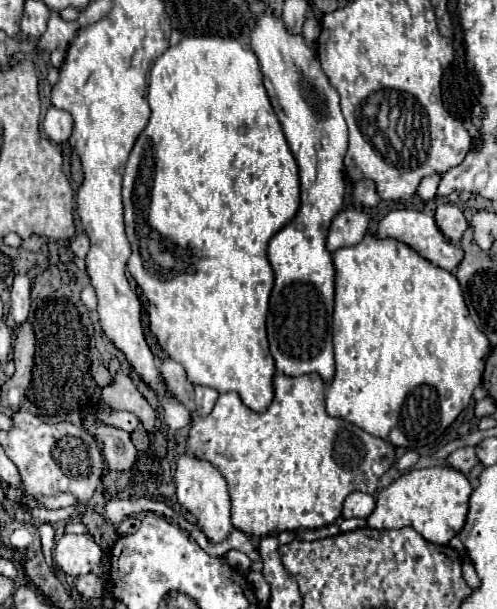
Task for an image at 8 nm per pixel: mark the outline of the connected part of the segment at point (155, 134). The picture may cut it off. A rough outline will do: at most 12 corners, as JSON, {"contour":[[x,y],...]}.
{"contour":[[183,37],[123,175],[129,273],[193,385],[273,401],[299,169],[257,57]]}

